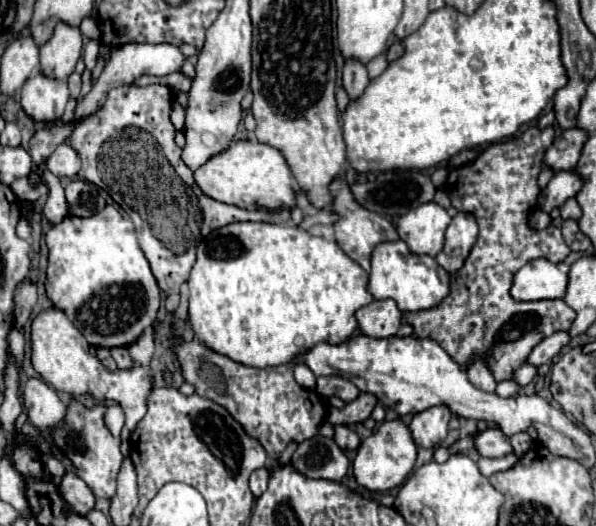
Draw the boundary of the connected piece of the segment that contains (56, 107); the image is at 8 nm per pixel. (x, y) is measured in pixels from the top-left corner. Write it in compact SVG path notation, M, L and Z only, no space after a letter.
M43 74L31 76L21 88L21 106L35 122L55 122L69 102L67 82L55 82Z

